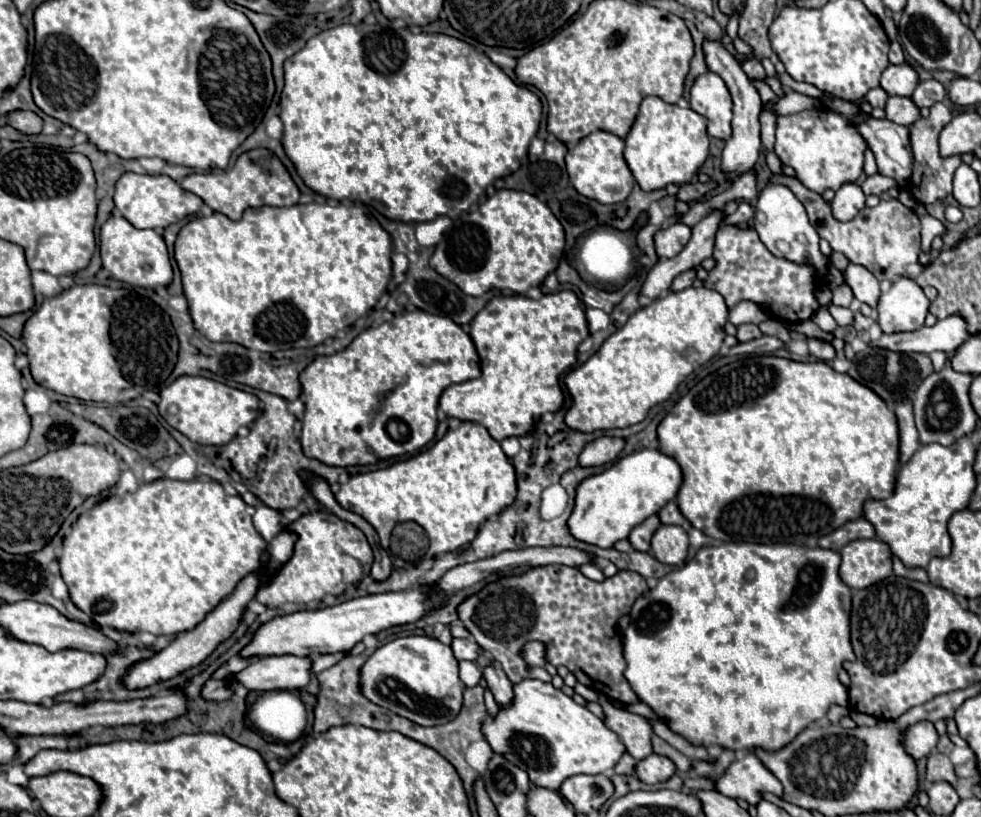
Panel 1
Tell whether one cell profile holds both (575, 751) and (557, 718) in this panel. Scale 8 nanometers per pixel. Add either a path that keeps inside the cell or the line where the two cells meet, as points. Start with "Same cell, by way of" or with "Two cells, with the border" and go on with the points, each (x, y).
Same cell, by way of (567, 735)

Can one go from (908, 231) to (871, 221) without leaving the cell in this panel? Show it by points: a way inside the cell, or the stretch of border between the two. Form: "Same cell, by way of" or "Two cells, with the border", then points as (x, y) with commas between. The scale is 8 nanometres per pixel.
Same cell, by way of (901, 236)

